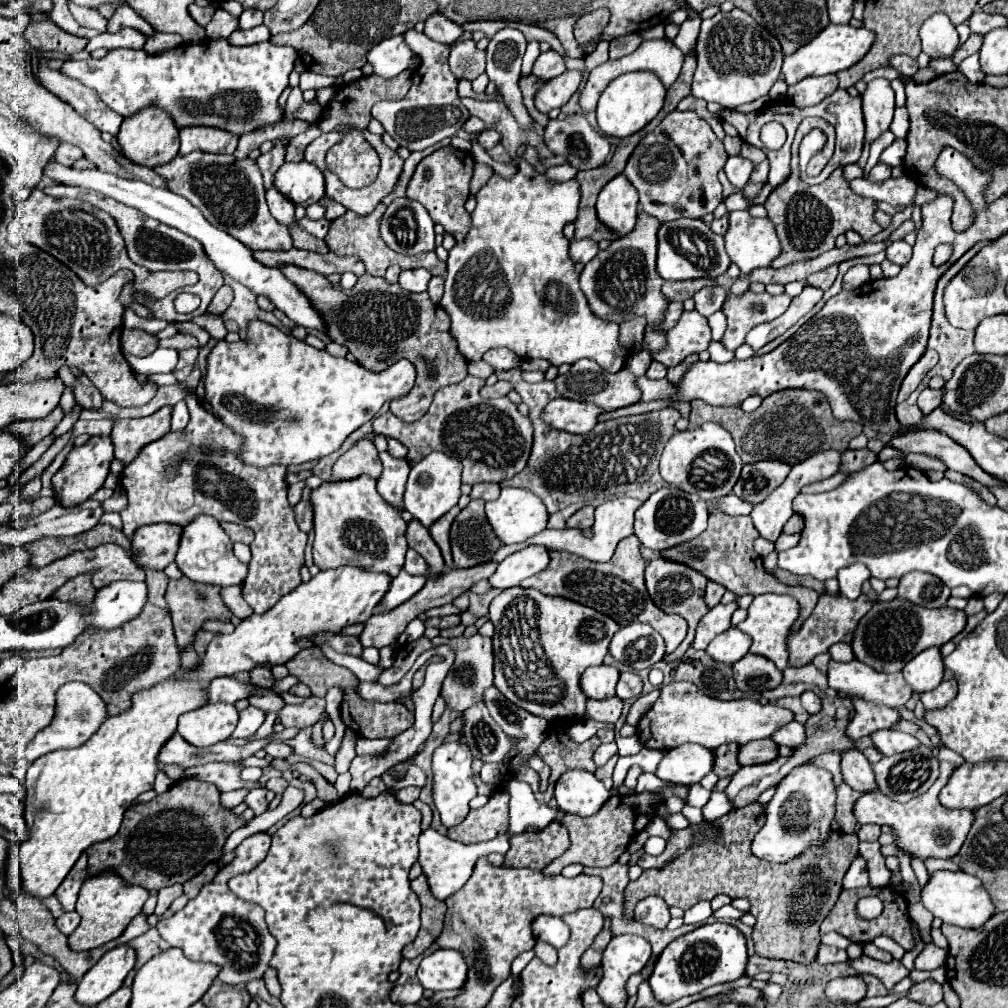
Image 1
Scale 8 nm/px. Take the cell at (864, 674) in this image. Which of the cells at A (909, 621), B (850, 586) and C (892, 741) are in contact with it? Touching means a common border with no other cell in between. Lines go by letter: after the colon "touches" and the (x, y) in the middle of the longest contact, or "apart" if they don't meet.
A: touches (875, 669)
B: apart
C: apart

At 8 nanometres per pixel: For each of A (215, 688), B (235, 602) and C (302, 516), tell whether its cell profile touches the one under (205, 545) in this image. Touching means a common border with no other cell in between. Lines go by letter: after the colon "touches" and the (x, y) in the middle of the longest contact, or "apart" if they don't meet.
A: apart
B: touches (232, 585)
C: apart

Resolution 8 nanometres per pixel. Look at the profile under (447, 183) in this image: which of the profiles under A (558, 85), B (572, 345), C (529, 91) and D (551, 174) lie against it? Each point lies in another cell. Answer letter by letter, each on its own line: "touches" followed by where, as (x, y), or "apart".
A: apart
B: touches (468, 229)
C: apart
D: apart

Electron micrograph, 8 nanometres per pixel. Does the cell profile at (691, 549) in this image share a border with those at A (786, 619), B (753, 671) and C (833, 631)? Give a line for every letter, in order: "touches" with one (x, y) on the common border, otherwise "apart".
A: touches (787, 595)
B: apart
C: touches (809, 614)

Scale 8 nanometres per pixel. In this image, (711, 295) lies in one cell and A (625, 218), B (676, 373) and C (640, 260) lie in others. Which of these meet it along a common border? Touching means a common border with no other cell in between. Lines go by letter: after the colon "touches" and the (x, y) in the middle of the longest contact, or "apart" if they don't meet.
A: apart
B: apart
C: apart

